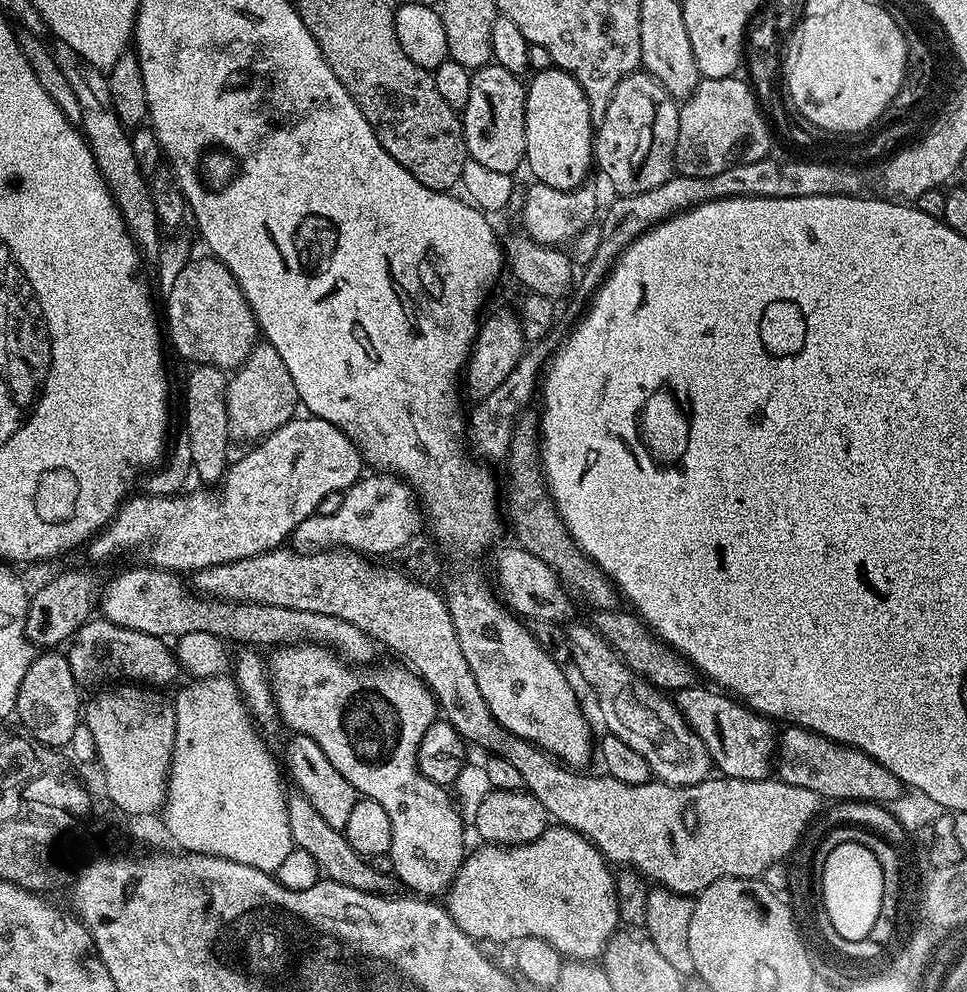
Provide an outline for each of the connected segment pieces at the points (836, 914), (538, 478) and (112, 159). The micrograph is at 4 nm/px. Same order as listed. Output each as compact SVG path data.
M850 841L836 846L831 851L822 874L822 894L826 914L830 914L830 922L834 922L834 930L838 930L842 938L869 939L871 930L879 918L883 886L882 867L866 846Z
M524 414L519 417L518 420L518 430L513 431L512 433L512 441L510 442L510 446L508 447L508 454L506 457L506 465L508 464L508 481L503 481L502 484L502 508L506 513L506 520L512 523L512 532L516 535L515 543L519 545L521 548L525 548L527 552L530 554L534 554L534 558L542 558L542 562L546 562L550 567L556 571L558 574L558 578L564 584L564 587L568 589L569 593L581 596L582 599L585 600L586 603L589 604L589 609L592 610L614 610L615 608L620 608L622 604L622 597L619 592L616 590L615 584L612 583L612 579L607 576L601 569L598 567L593 560L590 559L587 554L579 548L579 546L574 542L574 538L570 533L568 533L568 528L564 525L564 519L560 516L560 511L556 509L556 503L552 500L552 495L548 492L548 485L544 483L544 474L540 467L540 418L539 415L532 414L532 416L528 416L529 414Z
M59 43L55 47L54 54L62 74L69 80L73 93L77 95L78 102L81 104L81 131L94 154L103 180L107 182L108 189L111 190L116 205L123 214L132 239L147 259L148 257L150 260L157 259L162 235L160 236L158 232L160 223L154 208L149 181L140 172L131 135L118 118L117 111L114 110L107 75L101 69L94 67L92 63L86 62L77 51L71 50L65 44Z

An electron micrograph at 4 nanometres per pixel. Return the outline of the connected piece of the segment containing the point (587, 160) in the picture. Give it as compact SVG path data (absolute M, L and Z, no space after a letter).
M553 66L545 72L537 72L526 84L526 168L533 172L535 179L546 186L570 191L580 187L589 178L588 167L594 164L594 125L590 118L590 106L582 86L578 86L569 72Z

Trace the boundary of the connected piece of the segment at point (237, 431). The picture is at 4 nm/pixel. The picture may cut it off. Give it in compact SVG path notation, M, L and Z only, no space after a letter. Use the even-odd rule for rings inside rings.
M265 340L259 341L255 345L255 347L252 348L251 353L247 356L246 362L244 362L240 368L235 369L233 371L233 374L229 377L228 386L227 386L227 414L229 418L229 432L231 437L235 441L237 440L252 440L248 442L259 441L260 439L263 439L265 436L271 433L274 429L277 429L278 426L284 425L285 422L293 419L297 415L296 410L298 409L299 411L299 408L300 408L300 403L297 398L297 391L294 385L294 378L291 377L290 370L288 370L286 367L286 362L284 362L283 359L279 357L278 350L275 350L274 346L271 346L268 343L268 341Z

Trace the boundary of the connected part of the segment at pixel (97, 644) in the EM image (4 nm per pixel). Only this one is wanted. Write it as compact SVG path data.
M96 618L91 621L90 627L78 629L70 644L72 649L67 649L66 655L76 683L81 686L104 686L109 682L139 682L144 686L155 686L164 690L167 689L167 684L174 683L176 675L181 675L182 672L175 651L164 644L167 643L161 637L147 636L129 628L119 628L106 619Z

